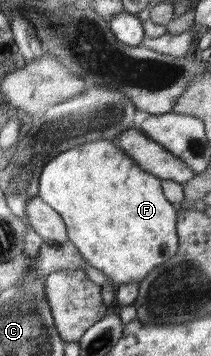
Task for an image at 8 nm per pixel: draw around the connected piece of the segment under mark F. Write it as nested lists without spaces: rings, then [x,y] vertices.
[[[89,140],[49,160],[40,174],[38,198],[62,217],[68,241],[74,245],[78,254],[83,256],[83,260],[99,272],[103,272],[114,286],[140,282],[153,268],[161,266],[163,262],[177,255],[178,207],[165,198],[161,179],[141,170],[139,164],[133,158],[129,158],[119,146],[113,144],[112,140]]]

